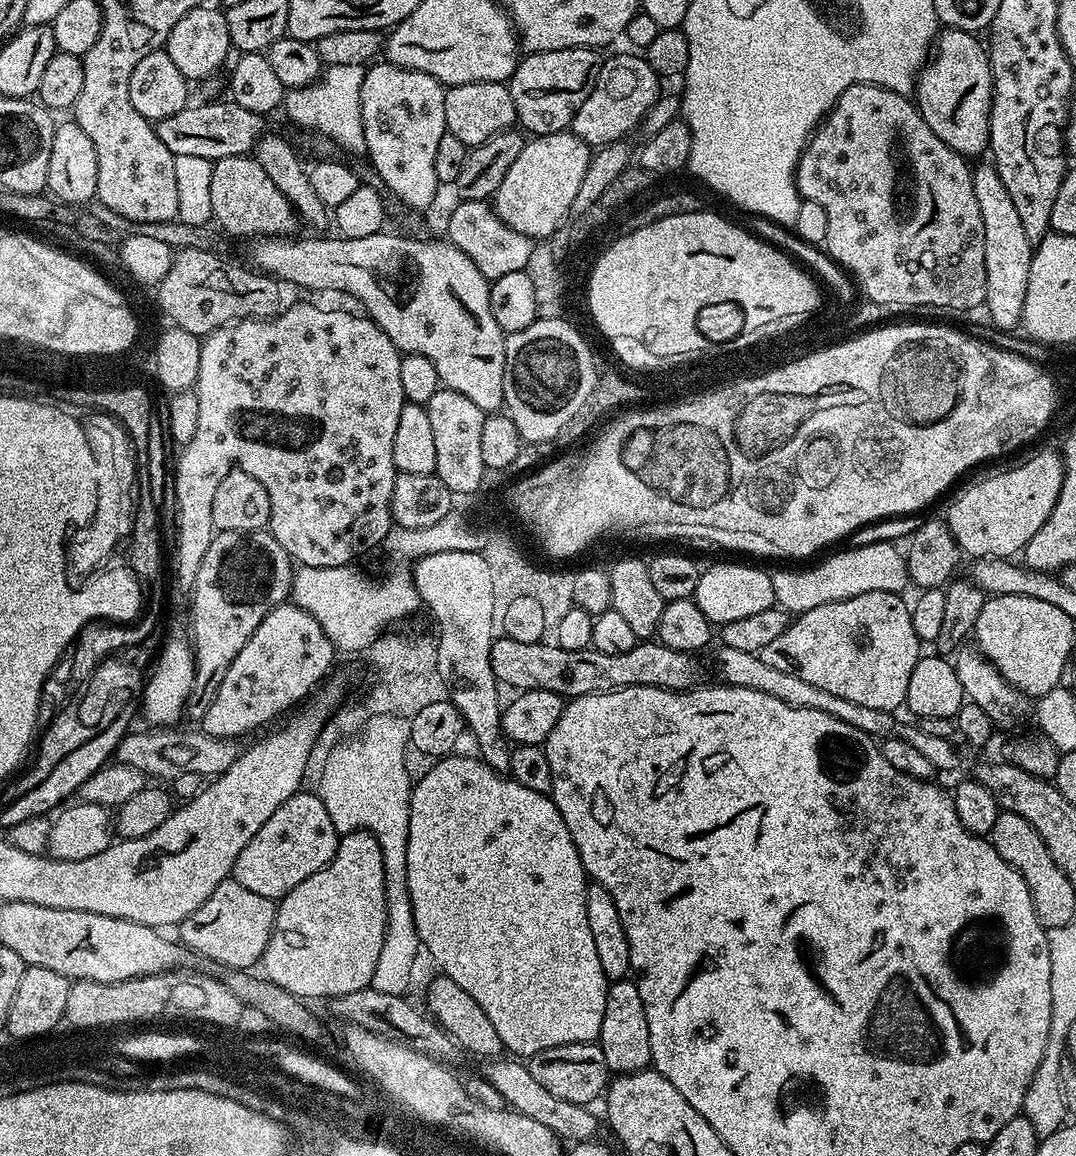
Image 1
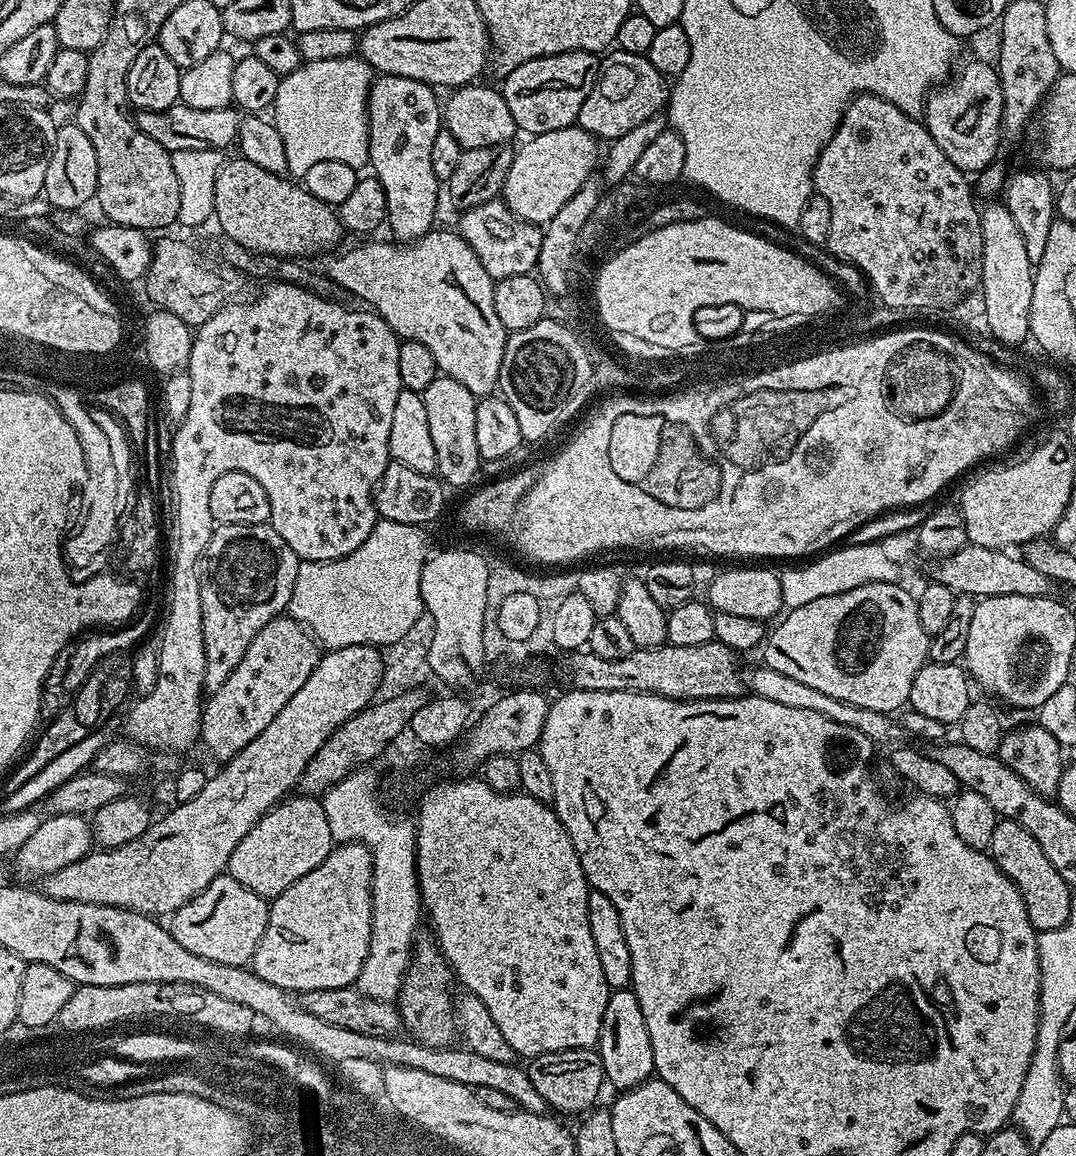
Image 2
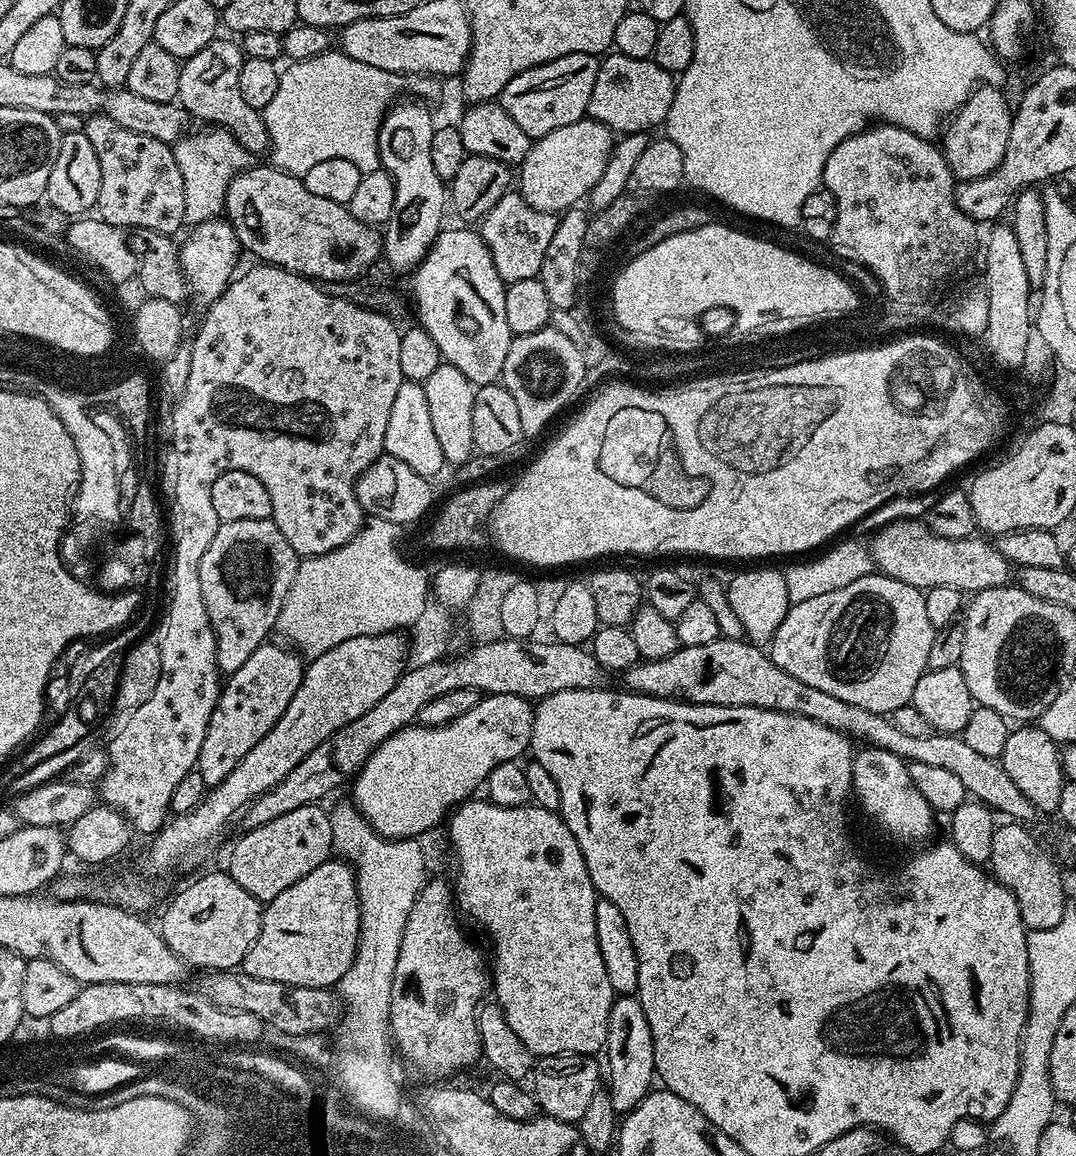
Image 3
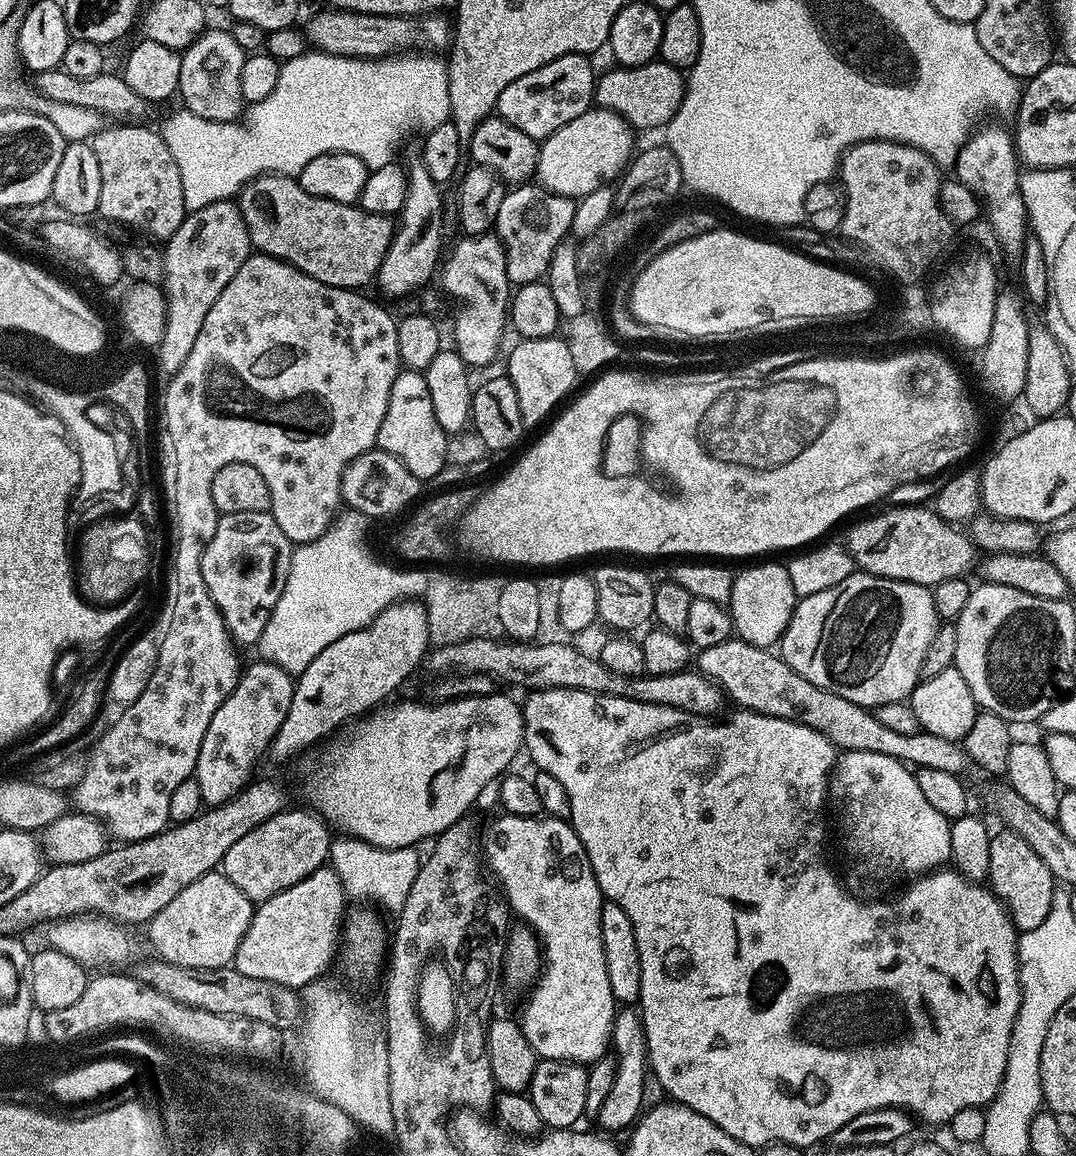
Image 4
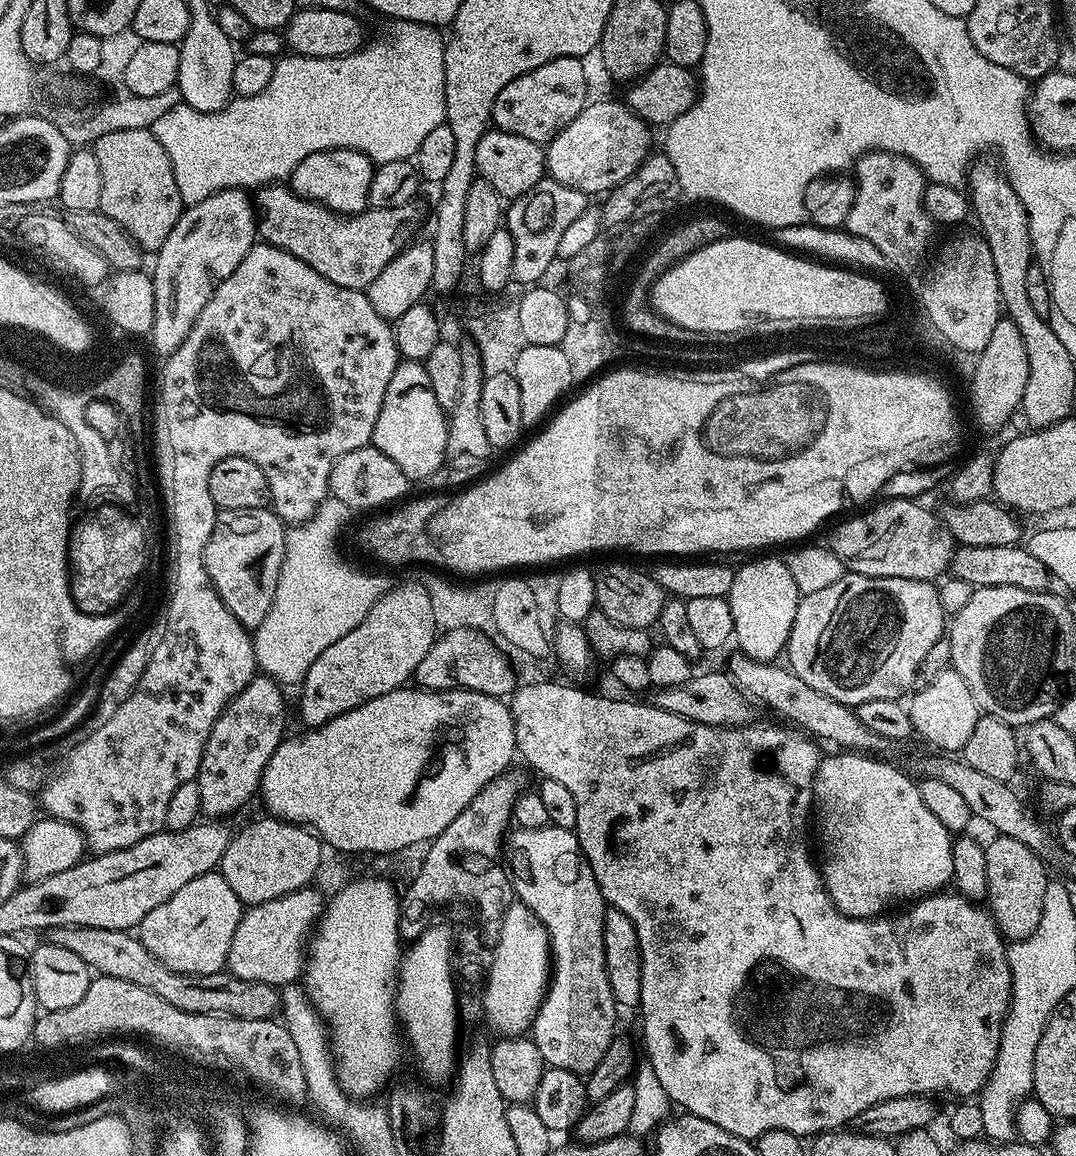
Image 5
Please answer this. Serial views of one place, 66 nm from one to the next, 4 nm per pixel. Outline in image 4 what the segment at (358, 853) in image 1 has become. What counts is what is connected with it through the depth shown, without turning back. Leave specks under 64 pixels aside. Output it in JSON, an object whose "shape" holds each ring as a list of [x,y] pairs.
{"shape":[[[325,866],[302,878],[302,882],[294,882],[290,890],[282,890],[274,894],[274,898],[259,901],[236,951],[234,967],[238,974],[266,978],[266,982],[278,982],[297,990],[321,979],[332,959],[338,956],[346,915],[344,900],[346,893],[338,874],[331,866]]]}

